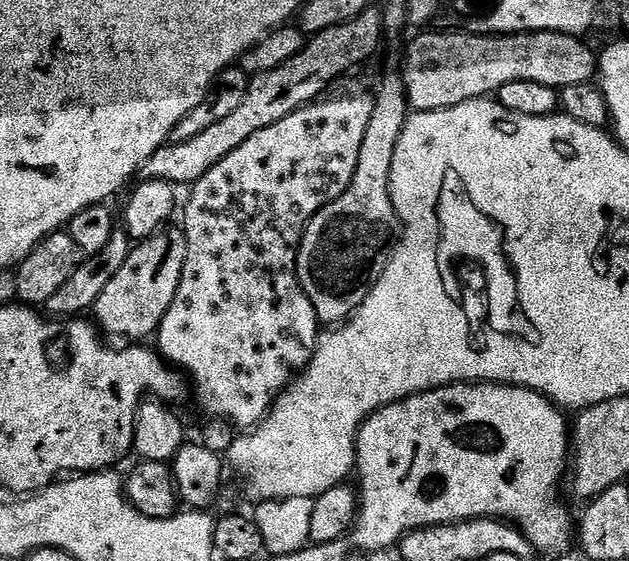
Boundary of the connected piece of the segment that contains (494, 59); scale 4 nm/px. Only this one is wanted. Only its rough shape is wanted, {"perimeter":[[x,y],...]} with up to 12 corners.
{"perimeter":[[423,35],[401,71],[412,112],[509,81],[591,83],[582,38]]}

